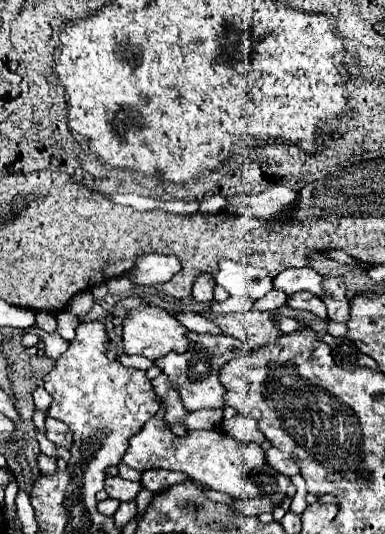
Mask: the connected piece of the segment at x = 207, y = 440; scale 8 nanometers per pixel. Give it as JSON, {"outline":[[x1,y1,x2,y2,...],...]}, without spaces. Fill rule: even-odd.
{"outline":[[160,407,160,411,142,427,138,435,130,437,130,447,122,457,122,461,128,467,136,471,146,471,150,467,182,471,194,481,202,483,204,487,222,491,234,499,266,497,272,499,272,503,276,503,278,507,284,507,284,503,288,503,286,489,290,485,290,477,280,475,278,471,266,465,262,445,240,443,218,429,188,431,184,437,174,437,162,417,164,417,164,407]]}

